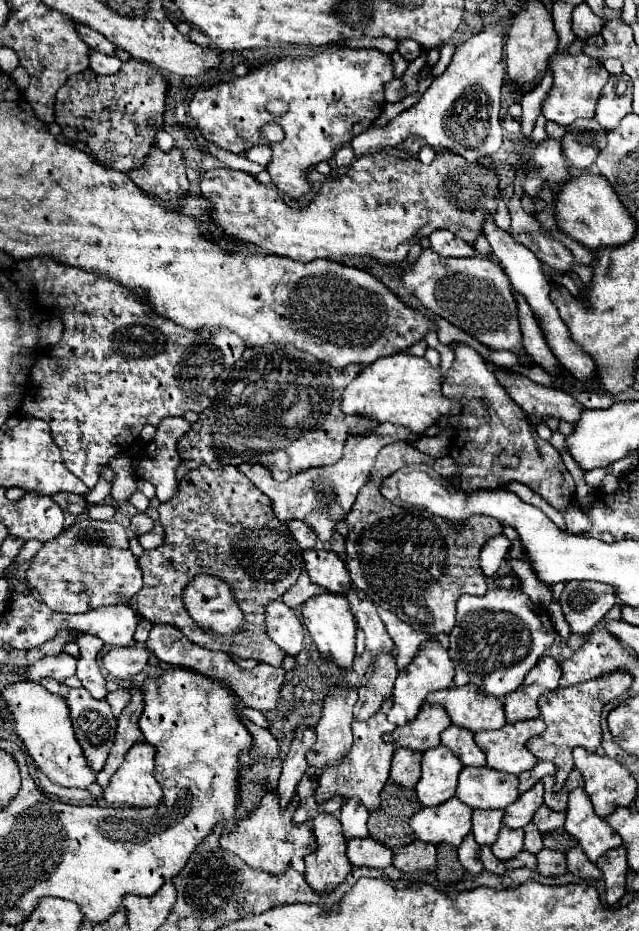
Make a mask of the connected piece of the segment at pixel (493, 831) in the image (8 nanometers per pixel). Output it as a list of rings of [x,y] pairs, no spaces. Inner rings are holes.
[[[476,809],[472,813],[472,835],[478,845],[492,845],[502,825],[502,809]]]

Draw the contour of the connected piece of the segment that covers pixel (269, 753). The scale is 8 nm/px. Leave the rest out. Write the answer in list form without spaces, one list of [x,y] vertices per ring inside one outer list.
[[[240,715],[240,717],[242,717],[244,727],[248,729],[248,733],[252,735],[254,745],[252,745],[250,751],[240,753],[240,755],[238,755],[238,761],[240,761],[242,765],[250,765],[250,763],[256,761],[258,757],[278,757],[278,743],[276,743],[276,739],[270,735],[270,731],[264,729],[264,727],[254,725],[254,723],[248,721],[244,715]]]

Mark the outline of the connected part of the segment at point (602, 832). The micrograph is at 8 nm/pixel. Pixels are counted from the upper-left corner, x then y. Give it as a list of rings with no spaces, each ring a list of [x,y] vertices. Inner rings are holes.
[[[584,789],[570,791],[566,831],[578,839],[590,861],[598,861],[602,853],[622,845],[622,837],[602,817],[596,815]]]

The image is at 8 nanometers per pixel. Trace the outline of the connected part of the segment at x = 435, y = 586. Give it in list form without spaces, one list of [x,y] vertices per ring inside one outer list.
[[[406,441],[386,445],[376,457],[370,481],[362,487],[356,503],[346,515],[346,567],[352,585],[364,591],[376,607],[380,605],[416,631],[436,637],[440,633],[450,633],[454,627],[456,601],[460,595],[488,589],[480,569],[480,549],[488,537],[498,535],[504,529],[494,517],[472,515],[462,525],[462,531],[454,531],[442,517],[392,505],[382,497],[380,483],[410,463],[426,463],[450,483],[460,475],[452,457],[432,459]]]

